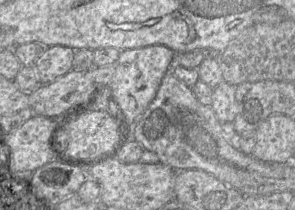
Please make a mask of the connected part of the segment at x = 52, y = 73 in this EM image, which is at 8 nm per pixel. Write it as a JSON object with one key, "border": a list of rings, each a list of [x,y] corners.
{"border":[[[61,45],[46,48],[45,52],[34,62],[39,84],[45,85],[66,75],[72,70],[75,50]]]}

